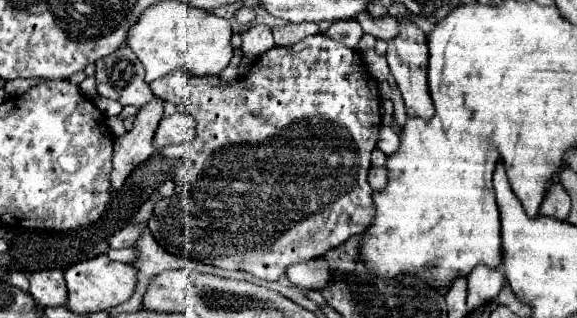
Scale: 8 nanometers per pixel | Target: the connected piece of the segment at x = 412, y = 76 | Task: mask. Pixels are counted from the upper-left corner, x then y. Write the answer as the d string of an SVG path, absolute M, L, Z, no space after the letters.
M399 18L399 20L403 22L399 36L387 42L387 64L403 94L407 118L423 118L429 122L435 116L435 106L427 90L427 38L409 18Z

